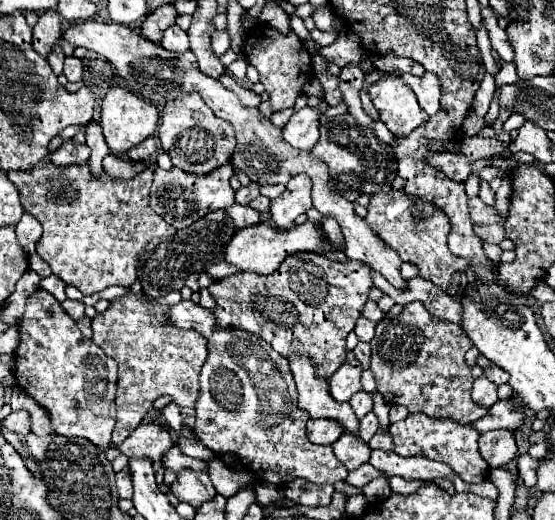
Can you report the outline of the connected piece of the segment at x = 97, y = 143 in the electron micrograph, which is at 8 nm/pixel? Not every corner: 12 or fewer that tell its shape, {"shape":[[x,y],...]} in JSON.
{"shape":[[95,121],[85,137],[91,149],[89,165],[93,177],[103,175],[101,161],[109,153],[103,133]]}

